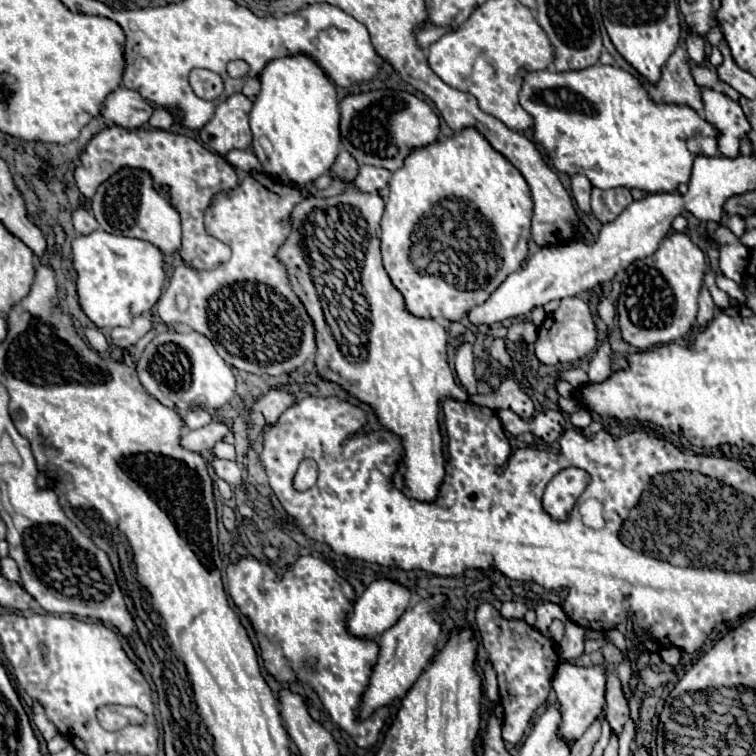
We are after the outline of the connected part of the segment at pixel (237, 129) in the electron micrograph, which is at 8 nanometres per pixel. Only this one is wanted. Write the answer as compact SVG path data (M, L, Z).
M232 94L224 102L218 104L214 118L200 130L202 142L226 156L230 150L250 150L252 132L248 126L248 114L252 110L250 98L244 94Z

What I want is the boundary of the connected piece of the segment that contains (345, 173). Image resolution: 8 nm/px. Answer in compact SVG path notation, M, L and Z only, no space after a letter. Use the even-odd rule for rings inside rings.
M340 152L334 166L332 166L334 174L342 180L354 180L358 176L358 162L354 160L354 156L350 152Z

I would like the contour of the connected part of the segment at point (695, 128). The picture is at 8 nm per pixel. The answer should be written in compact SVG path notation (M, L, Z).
M594 64L584 70L568 72L526 72L520 88L520 106L534 120L534 142L542 146L554 168L568 176L584 174L592 186L608 188L640 188L644 192L672 192L678 184L688 184L692 162L698 154L718 156L718 132L688 106L656 104L650 100L640 82L616 66Z

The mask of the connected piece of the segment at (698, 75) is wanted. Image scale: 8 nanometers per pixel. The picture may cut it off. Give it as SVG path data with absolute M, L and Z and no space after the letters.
M691 63L690 70L694 81L699 86L714 89L715 84L719 81L716 72L708 69L704 65L696 66Z

